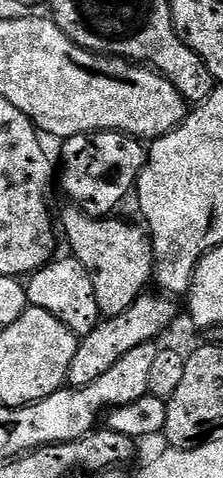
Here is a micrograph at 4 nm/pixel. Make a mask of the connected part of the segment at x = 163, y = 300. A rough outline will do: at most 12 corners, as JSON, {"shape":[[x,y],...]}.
{"shape":[[143,293],[79,340],[69,388],[96,383],[178,317],[173,296]]}

